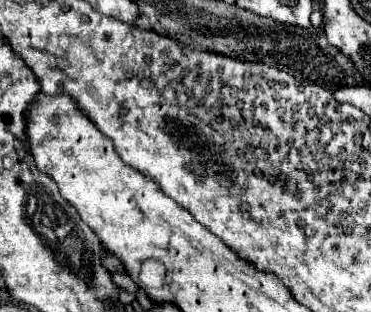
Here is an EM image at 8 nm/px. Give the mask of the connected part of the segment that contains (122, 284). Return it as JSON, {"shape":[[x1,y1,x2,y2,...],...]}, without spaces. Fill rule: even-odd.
{"shape":[[112,273,112,281,118,283,118,287,124,289,124,291,128,291,128,293,136,293,138,291,136,283,126,273]]}

